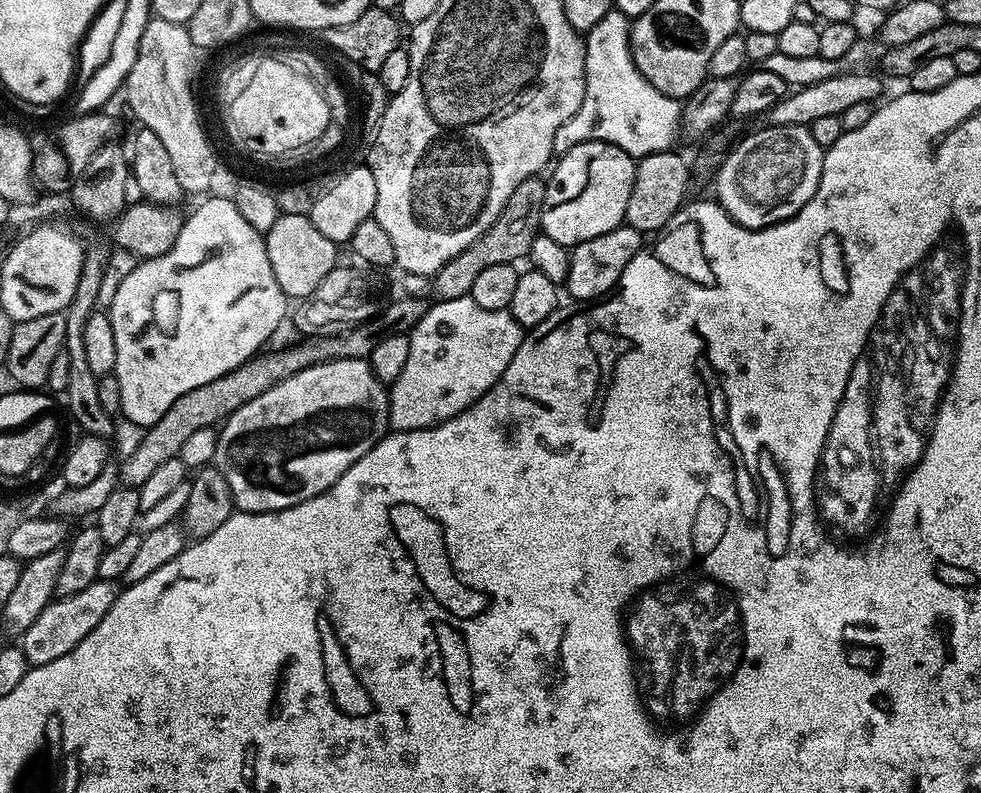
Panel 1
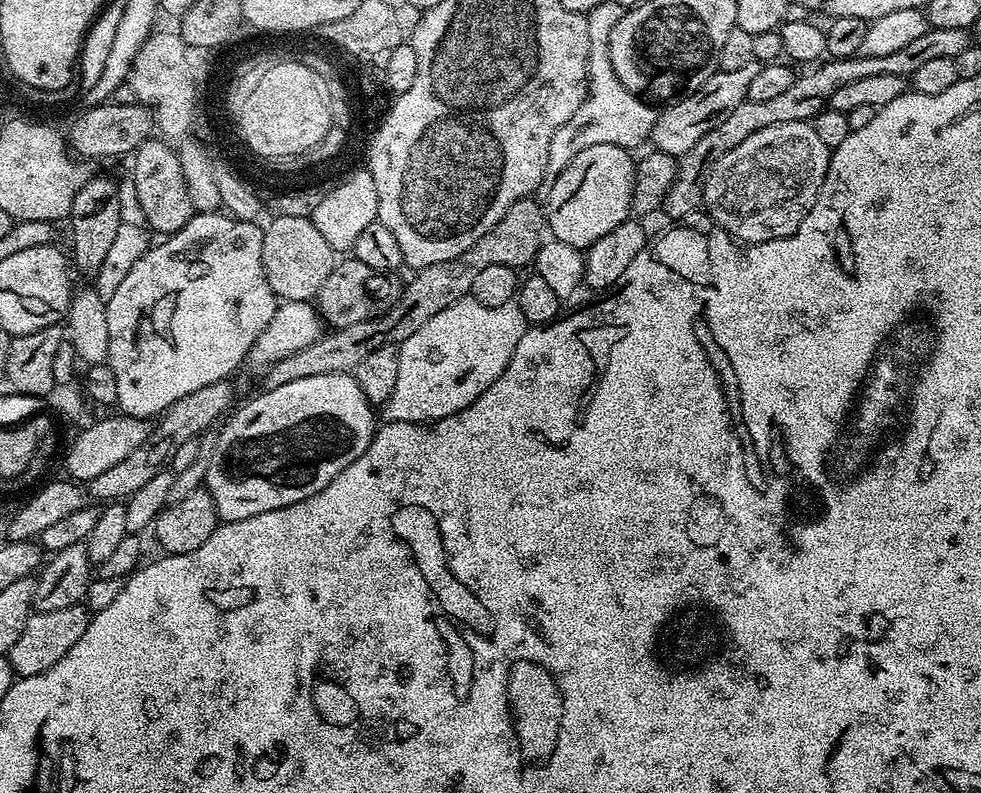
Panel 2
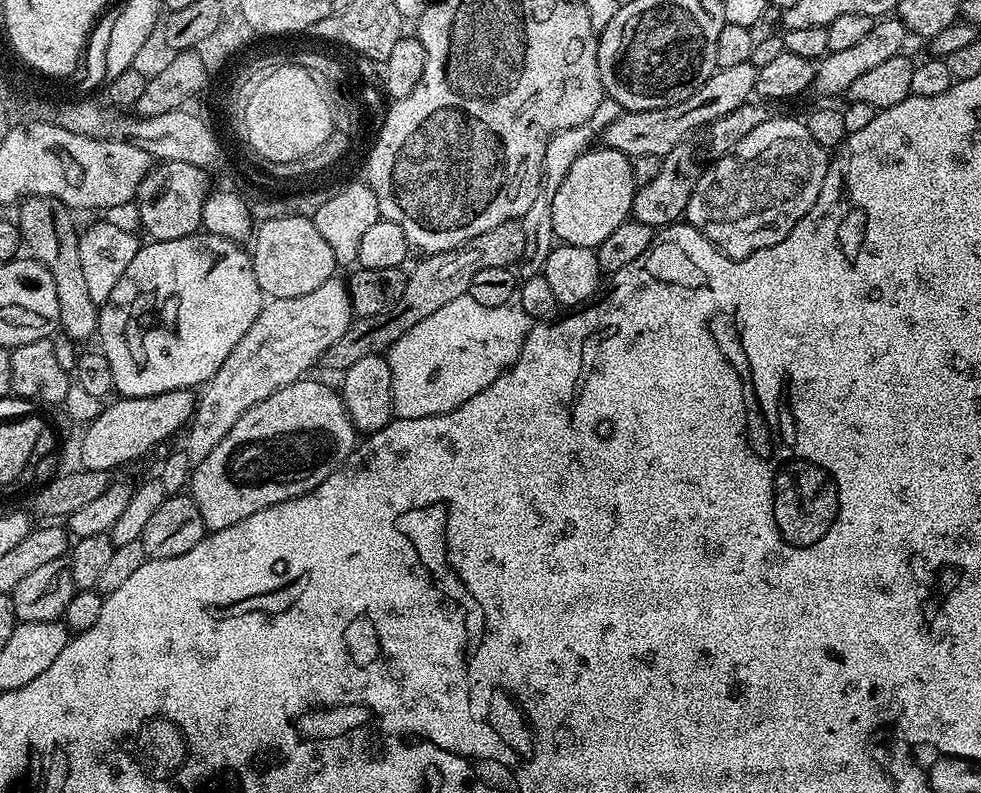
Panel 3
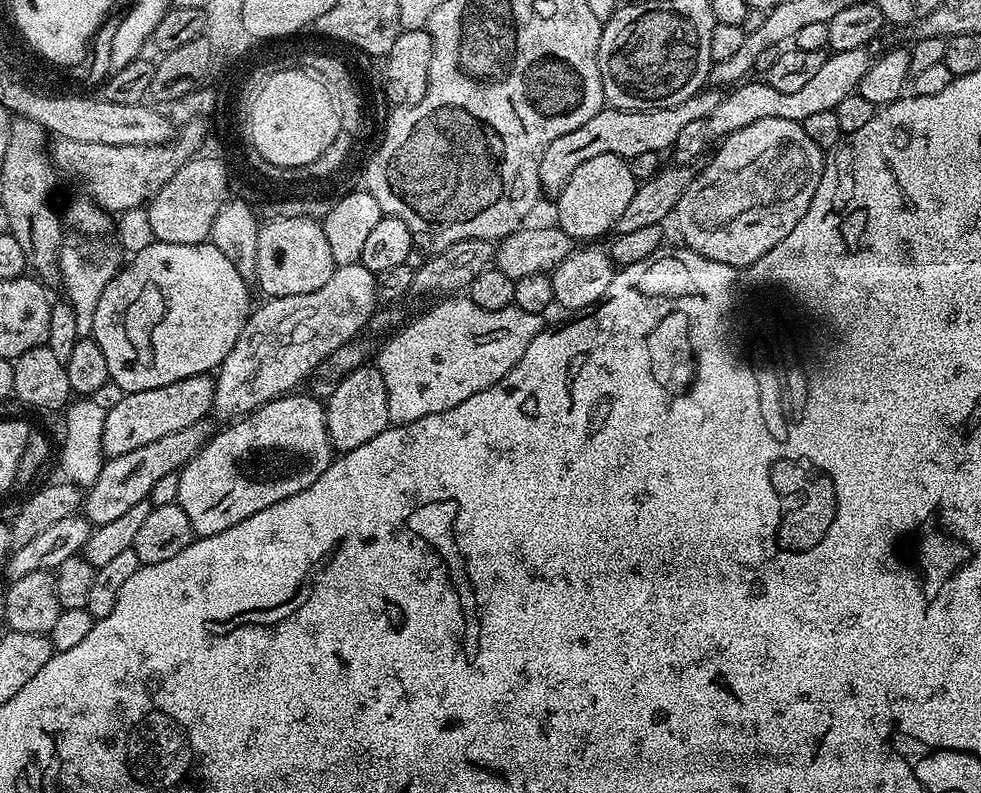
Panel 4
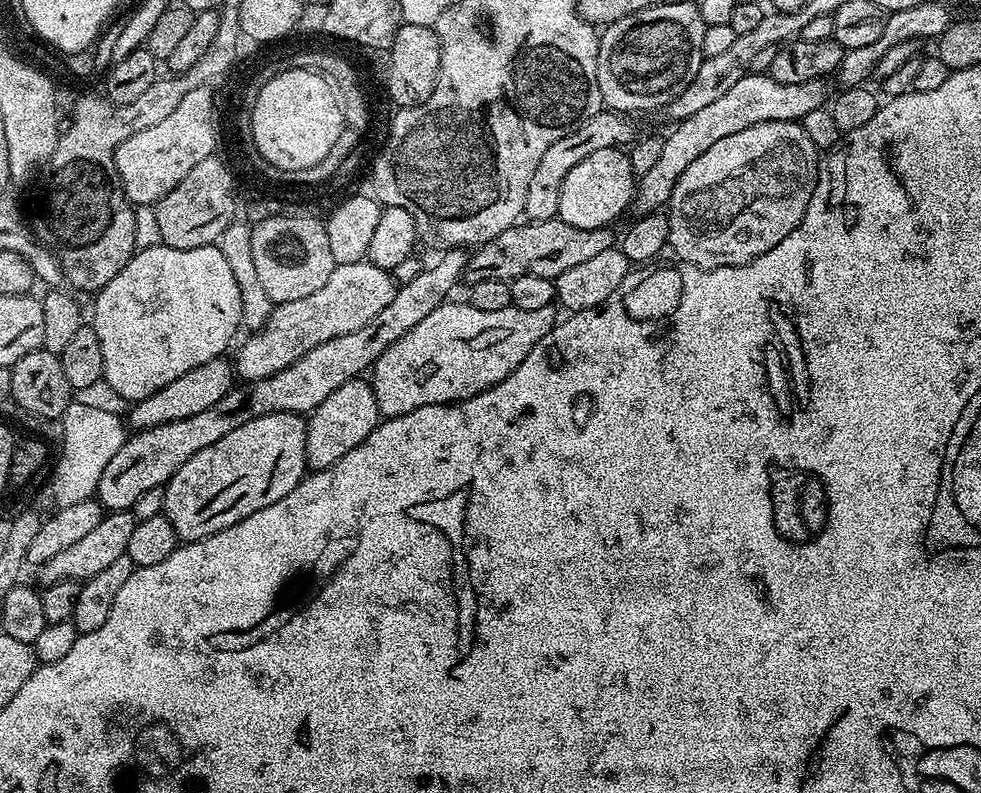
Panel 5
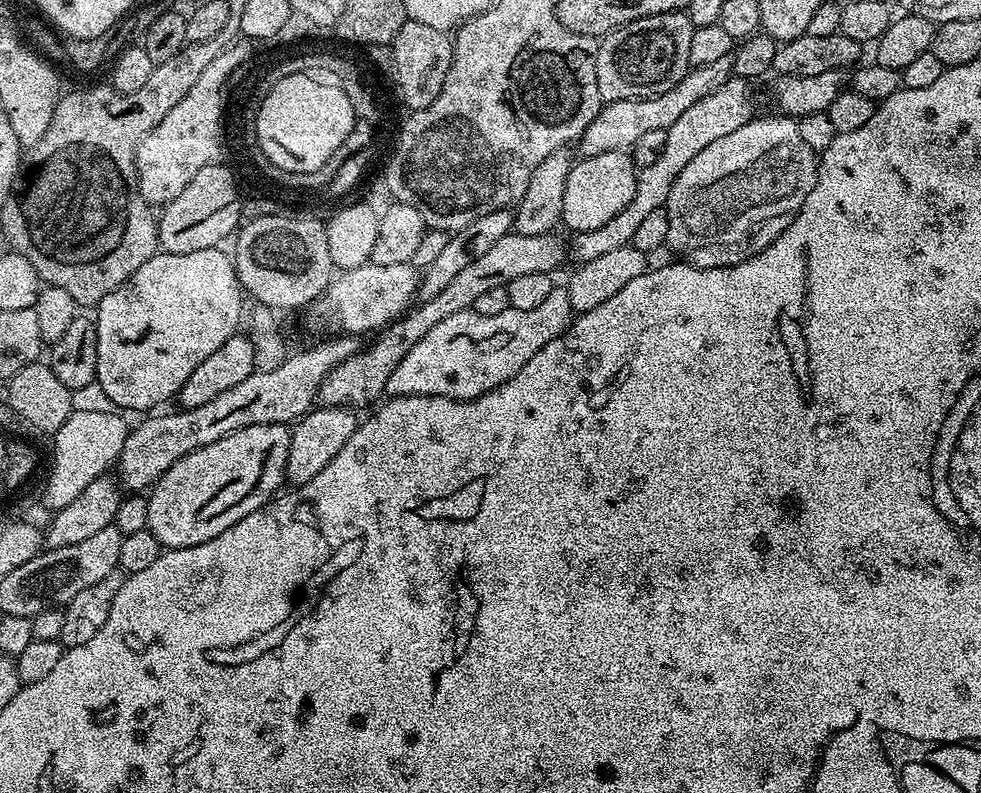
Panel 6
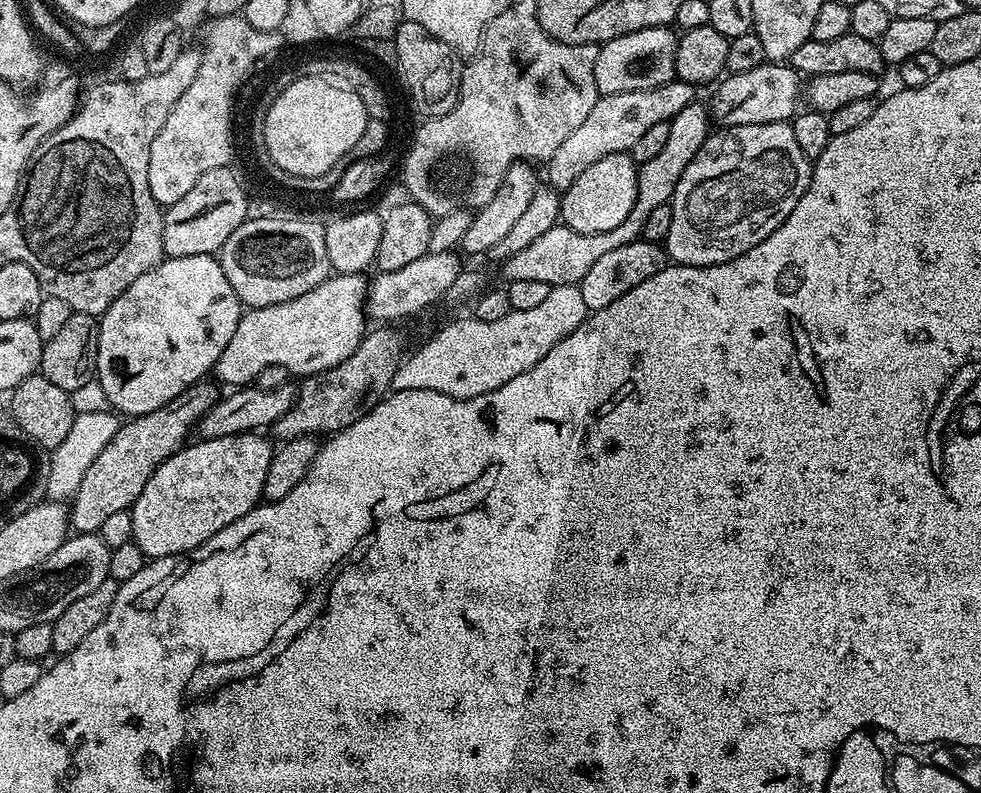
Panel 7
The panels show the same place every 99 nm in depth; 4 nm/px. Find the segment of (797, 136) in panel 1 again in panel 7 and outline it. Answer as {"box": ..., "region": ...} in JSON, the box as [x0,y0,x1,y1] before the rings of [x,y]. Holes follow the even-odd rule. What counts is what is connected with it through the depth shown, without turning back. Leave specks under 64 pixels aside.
{"box":[666,123,812,268],"region":[[[791,123],[751,124],[750,126],[734,126],[733,128],[721,127],[719,131],[713,131],[708,135],[702,150],[698,150],[698,154],[694,154],[694,162],[690,162],[690,166],[686,166],[686,170],[682,170],[682,178],[678,178],[678,186],[670,201],[672,217],[670,218],[670,234],[666,241],[666,252],[677,264],[701,268],[711,264],[730,262],[734,258],[746,254],[746,250],[758,246],[758,242],[762,242],[770,233],[778,230],[778,226],[782,226],[782,222],[788,217],[790,210],[794,210],[794,206],[798,206],[798,198],[802,198],[802,194],[806,194],[806,190],[810,186],[812,164],[806,158],[806,154],[802,154],[798,142],[794,142],[794,130]]]}

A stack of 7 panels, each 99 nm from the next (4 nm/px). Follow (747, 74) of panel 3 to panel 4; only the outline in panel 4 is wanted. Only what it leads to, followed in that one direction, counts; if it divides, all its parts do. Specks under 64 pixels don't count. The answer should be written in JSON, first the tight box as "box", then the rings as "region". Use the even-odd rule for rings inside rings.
{"box":[538,90,721,198],"region":[[[701,90],[694,93],[686,102],[682,102],[673,108],[659,108],[649,112],[635,112],[634,110],[622,110],[605,106],[600,109],[594,118],[582,122],[578,130],[570,130],[570,134],[562,134],[562,138],[554,138],[550,146],[542,154],[542,162],[538,166],[538,178],[540,179],[540,191],[545,197],[555,198],[560,191],[570,182],[570,174],[582,166],[582,162],[590,162],[590,158],[598,158],[598,154],[614,154],[631,158],[638,154],[650,154],[651,152],[667,153],[675,145],[678,134],[682,129],[690,126],[690,122],[698,122],[698,118],[706,118],[714,106],[718,106],[721,93]]]}

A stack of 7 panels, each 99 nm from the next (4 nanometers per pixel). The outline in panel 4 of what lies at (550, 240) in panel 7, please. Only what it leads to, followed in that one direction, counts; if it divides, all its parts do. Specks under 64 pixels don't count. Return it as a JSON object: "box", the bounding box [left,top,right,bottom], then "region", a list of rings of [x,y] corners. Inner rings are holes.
{"box":[674,48,874,156],"region":[[[859,48],[853,52],[832,52],[825,55],[822,70],[818,70],[818,74],[810,78],[810,82],[803,84],[802,90],[794,90],[794,94],[782,94],[782,90],[774,90],[774,86],[766,82],[736,84],[729,91],[732,93],[721,98],[718,106],[714,106],[714,110],[710,110],[706,118],[698,118],[698,122],[690,122],[690,126],[682,129],[682,134],[678,134],[676,139],[674,152],[680,156],[696,156],[703,148],[711,149],[729,132],[742,130],[742,126],[750,126],[750,122],[758,122],[762,118],[786,118],[803,122],[821,110],[835,112],[842,98],[853,95],[859,89],[862,74],[866,74],[874,59],[873,53],[870,53],[868,48]]]}

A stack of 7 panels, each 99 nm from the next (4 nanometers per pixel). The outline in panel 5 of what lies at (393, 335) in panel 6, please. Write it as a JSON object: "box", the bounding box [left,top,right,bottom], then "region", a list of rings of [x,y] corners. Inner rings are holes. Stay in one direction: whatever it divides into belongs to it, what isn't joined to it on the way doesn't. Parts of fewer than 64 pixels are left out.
{"box":[467,218,618,282],"region":[[[558,218],[517,222],[512,227],[502,230],[502,234],[479,245],[471,253],[467,271],[470,276],[472,272],[473,281],[498,278],[510,282],[514,278],[522,278],[522,274],[538,274],[538,278],[550,278],[555,281],[557,276],[566,274],[566,270],[602,254],[602,250],[617,247],[618,236],[612,231],[611,227],[578,230],[578,226],[570,226]]]}

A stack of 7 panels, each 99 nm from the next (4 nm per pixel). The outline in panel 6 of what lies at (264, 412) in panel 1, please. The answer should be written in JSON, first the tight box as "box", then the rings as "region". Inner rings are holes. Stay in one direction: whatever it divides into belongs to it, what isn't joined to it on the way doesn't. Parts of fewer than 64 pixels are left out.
{"box":[147,424,291,549],"region":[[[287,424],[246,426],[226,434],[226,438],[218,438],[218,442],[210,442],[210,446],[186,454],[186,458],[178,458],[178,462],[174,462],[174,466],[170,466],[147,493],[147,529],[158,538],[161,549],[189,548],[210,542],[210,538],[218,538],[222,530],[230,530],[230,526],[246,518],[246,514],[254,514],[254,510],[273,499],[281,491],[280,483],[283,485],[286,480],[284,471],[286,458],[290,458],[291,437]]]}

